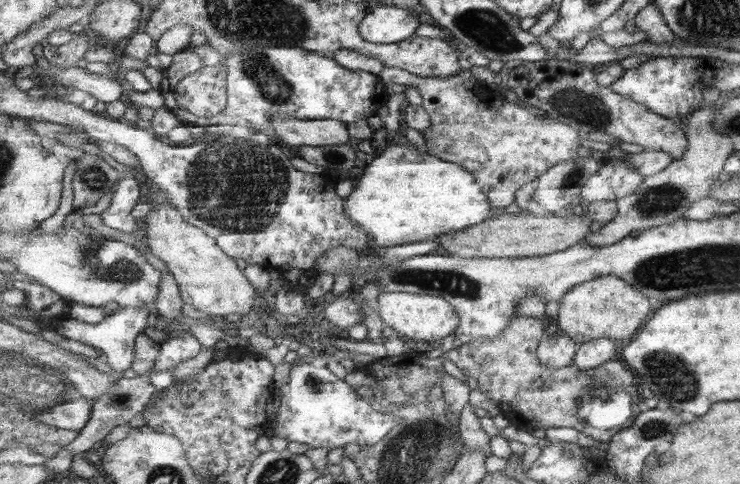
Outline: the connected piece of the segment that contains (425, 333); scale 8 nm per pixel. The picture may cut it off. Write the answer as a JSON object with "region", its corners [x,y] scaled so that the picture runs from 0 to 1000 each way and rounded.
{"region":[[[518,603],[512,612],[512,649],[520,669],[531,678],[543,702],[557,711],[588,707],[611,698],[622,676],[622,649],[596,612],[553,603]]]}

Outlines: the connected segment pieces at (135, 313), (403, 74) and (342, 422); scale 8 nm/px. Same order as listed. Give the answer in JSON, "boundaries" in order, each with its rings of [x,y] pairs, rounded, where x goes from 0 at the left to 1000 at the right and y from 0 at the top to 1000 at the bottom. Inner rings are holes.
{"boundaries":[[[[196,632],[191,638],[166,636],[158,645],[145,649],[145,653],[132,669],[118,669],[118,665],[107,665],[107,661],[93,659],[85,669],[74,676],[74,682],[86,696],[96,702],[104,702],[118,711],[126,719],[135,719],[145,736],[145,750],[153,762],[153,777],[158,779],[164,769],[174,764],[180,756],[182,744],[182,702],[188,698],[191,684],[201,676],[205,667],[208,649]]],[[[522,136],[514,153],[515,165],[549,169],[553,178],[568,186],[570,196],[570,227],[576,227],[585,246],[585,260],[572,273],[574,283],[574,310],[599,331],[622,339],[634,349],[643,364],[645,376],[651,384],[661,417],[669,434],[676,436],[682,426],[691,426],[696,417],[696,397],[712,380],[726,374],[746,343],[772,333],[782,314],[785,302],[785,271],[769,256],[761,256],[755,248],[747,248],[736,233],[738,246],[727,248],[709,221],[693,211],[685,211],[677,186],[669,188],[661,176],[651,174],[642,163],[635,147],[623,147],[607,161],[570,159],[545,143]]],[[[399,748],[392,756],[392,785],[378,812],[380,841],[368,895],[420,926],[458,926],[468,917],[509,917],[541,874],[542,862],[522,857],[491,826],[477,795],[458,783],[445,760]]]]}

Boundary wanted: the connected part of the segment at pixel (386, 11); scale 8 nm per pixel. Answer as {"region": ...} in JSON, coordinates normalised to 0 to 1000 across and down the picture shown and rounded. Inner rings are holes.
{"region":[[[514,8],[500,23],[486,50],[488,74],[507,91],[545,91],[561,79],[572,33],[557,17]]]}

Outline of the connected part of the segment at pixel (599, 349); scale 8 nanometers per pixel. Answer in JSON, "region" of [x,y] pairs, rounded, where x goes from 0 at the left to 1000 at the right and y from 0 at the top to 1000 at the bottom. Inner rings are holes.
{"region":[[[807,698],[782,715],[776,752],[785,764],[809,760],[834,736],[836,707],[827,698]]]}

